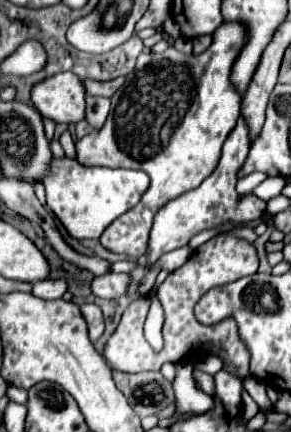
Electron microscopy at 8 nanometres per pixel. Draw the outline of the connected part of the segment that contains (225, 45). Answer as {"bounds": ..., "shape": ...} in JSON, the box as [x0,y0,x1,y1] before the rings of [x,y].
{"bounds":[76,21,248,257],"shape":[[[242,21],[222,23],[212,33],[212,45],[202,55],[182,55],[174,53],[142,53],[136,61],[136,67],[130,75],[126,75],[124,85],[112,95],[112,109],[104,123],[104,127],[96,133],[84,135],[76,143],[78,163],[86,167],[128,167],[128,169],[144,169],[152,177],[152,185],[142,197],[142,201],[118,217],[100,237],[104,249],[120,255],[142,257],[146,253],[148,233],[152,227],[152,219],[156,211],[166,205],[168,199],[176,199],[178,195],[196,189],[218,165],[222,145],[228,133],[236,127],[240,117],[242,97],[236,93],[230,73],[236,57],[240,55],[244,43],[248,41],[248,29]]]}

